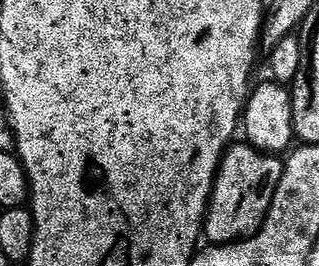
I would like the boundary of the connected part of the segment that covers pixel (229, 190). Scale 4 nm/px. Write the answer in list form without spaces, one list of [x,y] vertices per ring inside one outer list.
[[[248,144],[230,145],[221,157],[217,179],[213,182],[213,195],[205,211],[203,234],[213,244],[240,242],[261,229],[265,215],[277,191],[283,162],[280,157],[263,154]]]

